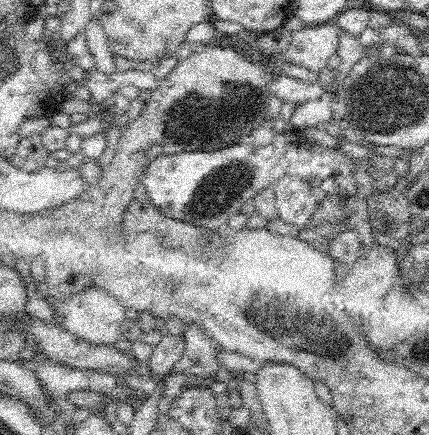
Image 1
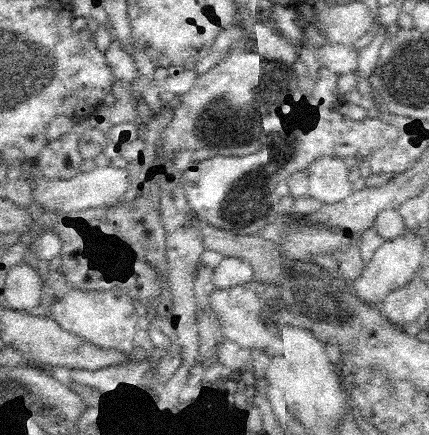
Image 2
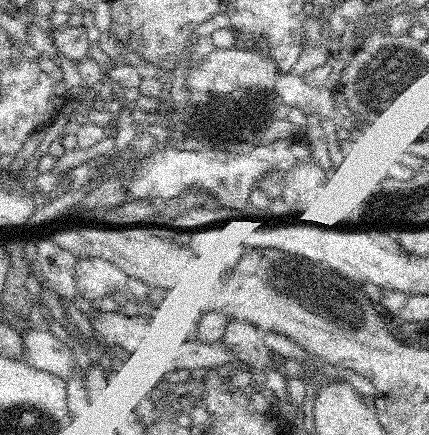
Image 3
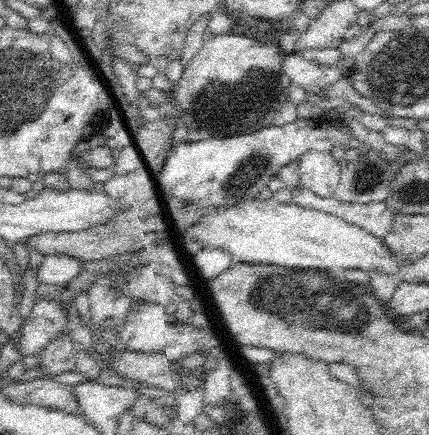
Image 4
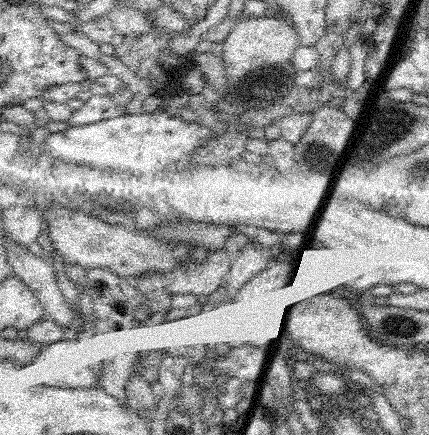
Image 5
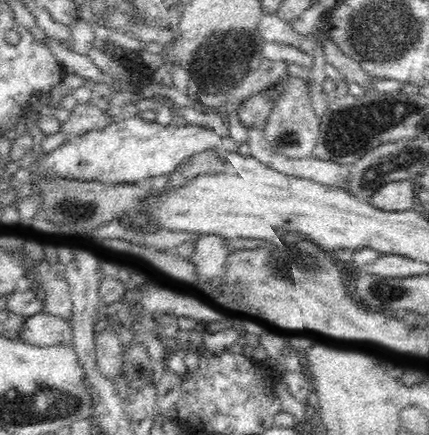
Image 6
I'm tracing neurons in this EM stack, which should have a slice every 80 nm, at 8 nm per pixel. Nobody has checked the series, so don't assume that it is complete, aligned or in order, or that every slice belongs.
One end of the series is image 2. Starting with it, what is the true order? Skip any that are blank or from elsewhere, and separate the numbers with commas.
2, 1, 4, 3, 6, 5

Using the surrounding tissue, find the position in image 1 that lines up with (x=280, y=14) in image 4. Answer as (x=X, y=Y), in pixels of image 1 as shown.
(x=271, y=33)

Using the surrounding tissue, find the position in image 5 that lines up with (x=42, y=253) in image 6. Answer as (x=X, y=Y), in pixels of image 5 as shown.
(x=63, y=282)

